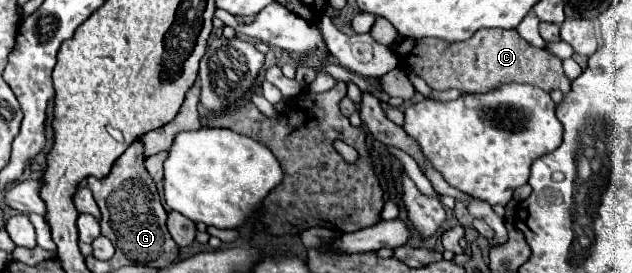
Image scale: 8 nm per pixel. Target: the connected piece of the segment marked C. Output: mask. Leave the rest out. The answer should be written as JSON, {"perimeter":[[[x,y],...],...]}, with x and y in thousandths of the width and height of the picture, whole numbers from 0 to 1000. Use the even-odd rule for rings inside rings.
{"perimeter":[[[761,110],[755,132],[733,147],[729,161],[710,161],[707,147],[650,147],[641,139],[628,168],[628,212],[638,249],[650,242],[685,330],[729,330],[729,337],[774,337],[790,308],[824,300],[853,315],[862,337],[888,330],[900,337],[903,293],[894,278],[888,212],[866,176],[847,176],[824,147],[818,110]]]}

